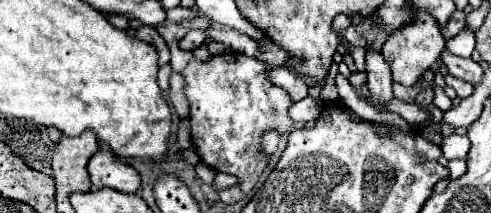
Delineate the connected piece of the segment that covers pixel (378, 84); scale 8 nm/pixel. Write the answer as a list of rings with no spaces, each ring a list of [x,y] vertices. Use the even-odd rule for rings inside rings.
[[[366,49],[366,75],[374,103],[386,103],[394,97],[390,67],[386,65],[384,57],[374,49]]]

